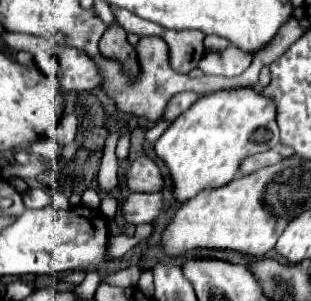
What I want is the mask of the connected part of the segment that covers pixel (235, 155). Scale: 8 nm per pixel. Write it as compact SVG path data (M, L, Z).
M238 87L200 97L196 105L174 119L154 149L170 169L176 199L188 201L202 189L220 187L238 177L242 157L274 149L278 143L276 105L272 105L272 97L264 97L260 87Z

